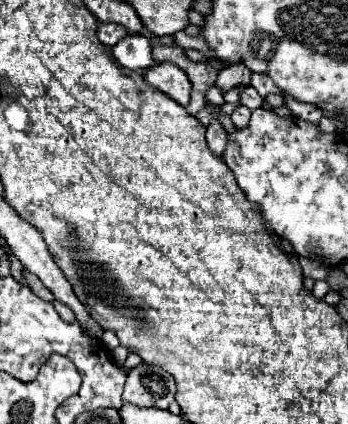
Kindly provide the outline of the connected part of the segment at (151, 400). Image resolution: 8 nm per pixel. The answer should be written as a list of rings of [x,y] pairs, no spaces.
[[[140,364],[126,376],[122,400],[136,406],[168,408],[174,400],[176,384],[174,378],[158,366]]]

